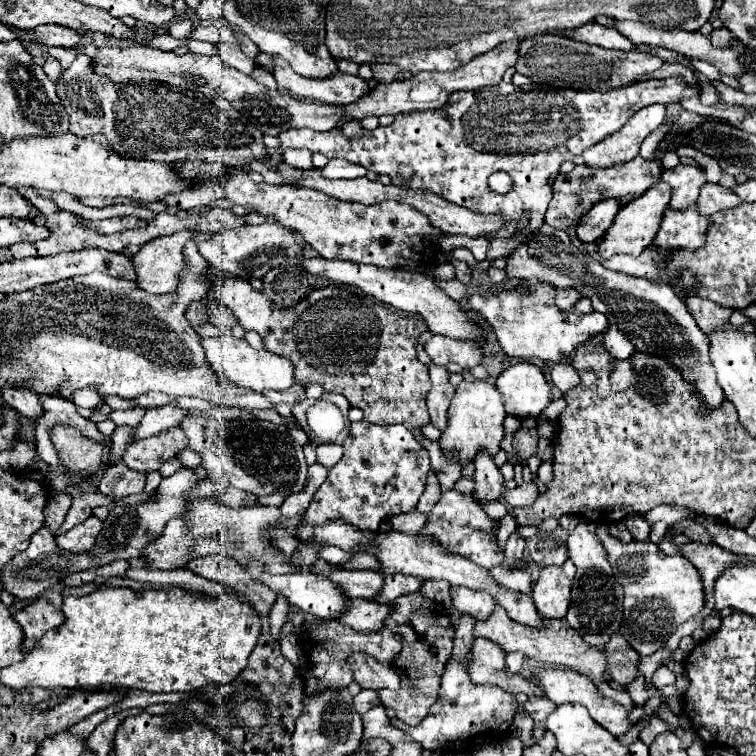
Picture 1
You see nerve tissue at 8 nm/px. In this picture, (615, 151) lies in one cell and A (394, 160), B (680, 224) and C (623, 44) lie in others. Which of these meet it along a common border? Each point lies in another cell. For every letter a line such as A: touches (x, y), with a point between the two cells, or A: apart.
A: touches (624, 124)
B: apart
C: apart

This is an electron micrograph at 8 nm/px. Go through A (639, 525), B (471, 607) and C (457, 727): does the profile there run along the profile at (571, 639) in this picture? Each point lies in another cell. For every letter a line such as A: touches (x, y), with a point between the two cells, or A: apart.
A: apart
B: touches (488, 616)
C: touches (472, 630)

